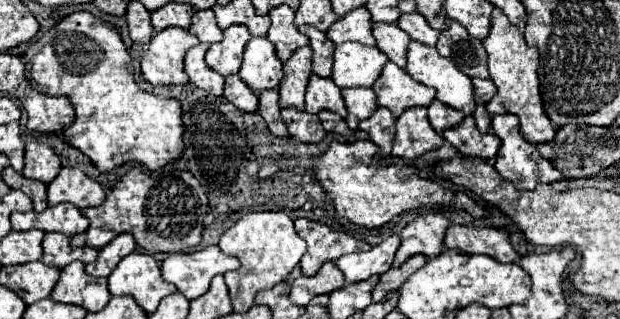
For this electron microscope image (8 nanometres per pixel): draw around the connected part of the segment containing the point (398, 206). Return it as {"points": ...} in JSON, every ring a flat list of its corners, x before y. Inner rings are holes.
{"points":[[333,141,333,145,329,145,325,155,313,159,317,179,321,181,327,193,333,193,335,209,341,217,353,221,355,225,371,229,371,227,383,227,403,211,417,209,421,205,437,205,439,201,443,201,445,191,439,189,437,183,419,177,415,169,409,169,405,173,405,169,401,169,395,163,381,165,373,157,365,159,363,143,365,141,355,141,347,145,347,143]]}

